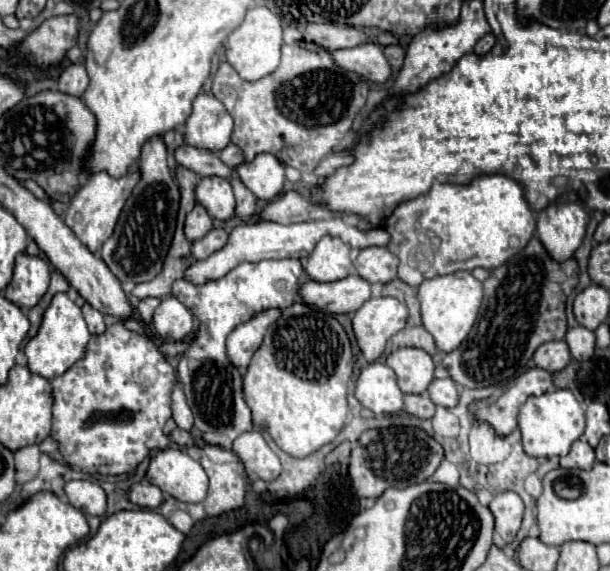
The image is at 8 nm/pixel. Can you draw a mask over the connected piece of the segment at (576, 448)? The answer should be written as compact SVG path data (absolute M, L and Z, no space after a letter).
M580 437L578 441L574 441L572 449L568 455L560 457L560 467L566 469L590 469L594 465L594 449L588 445L588 441L584 437Z

